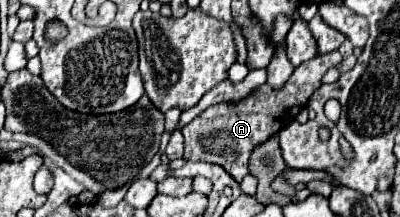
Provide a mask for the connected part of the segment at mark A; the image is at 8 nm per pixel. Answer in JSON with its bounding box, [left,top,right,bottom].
[182,51,342,183]

